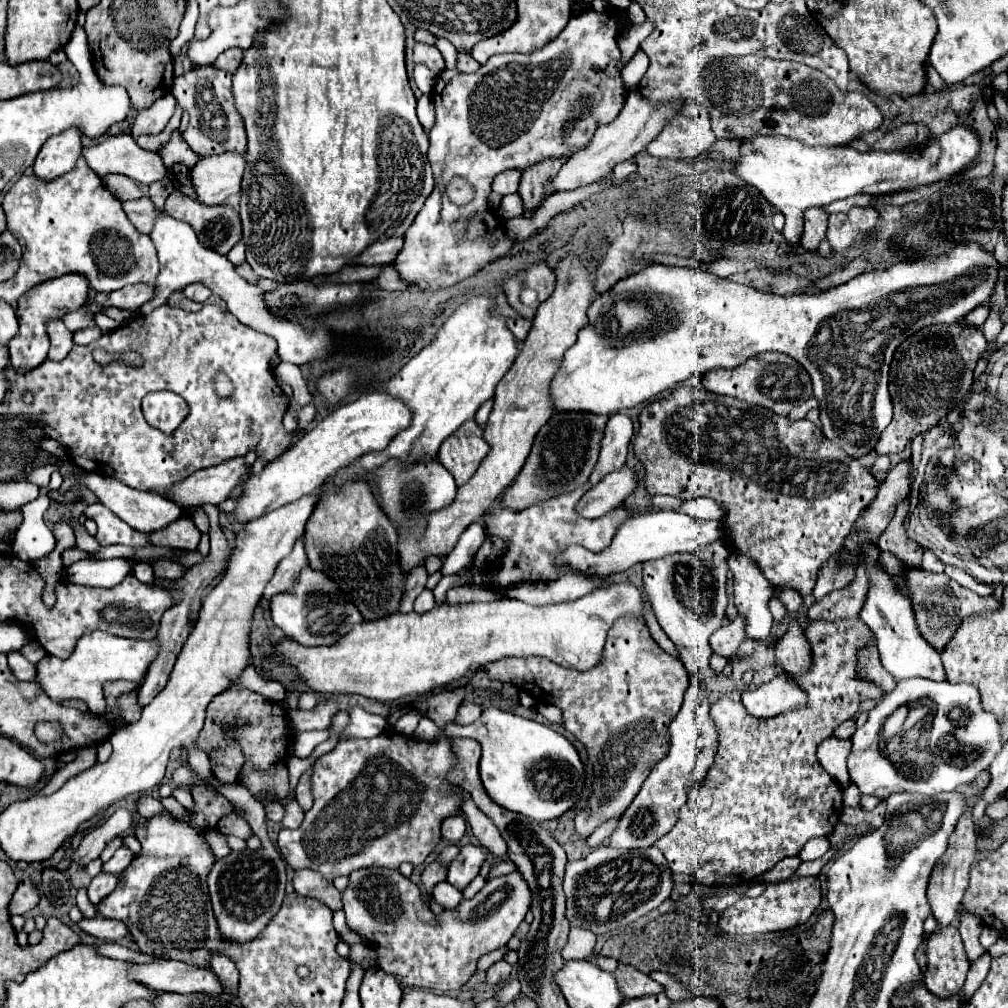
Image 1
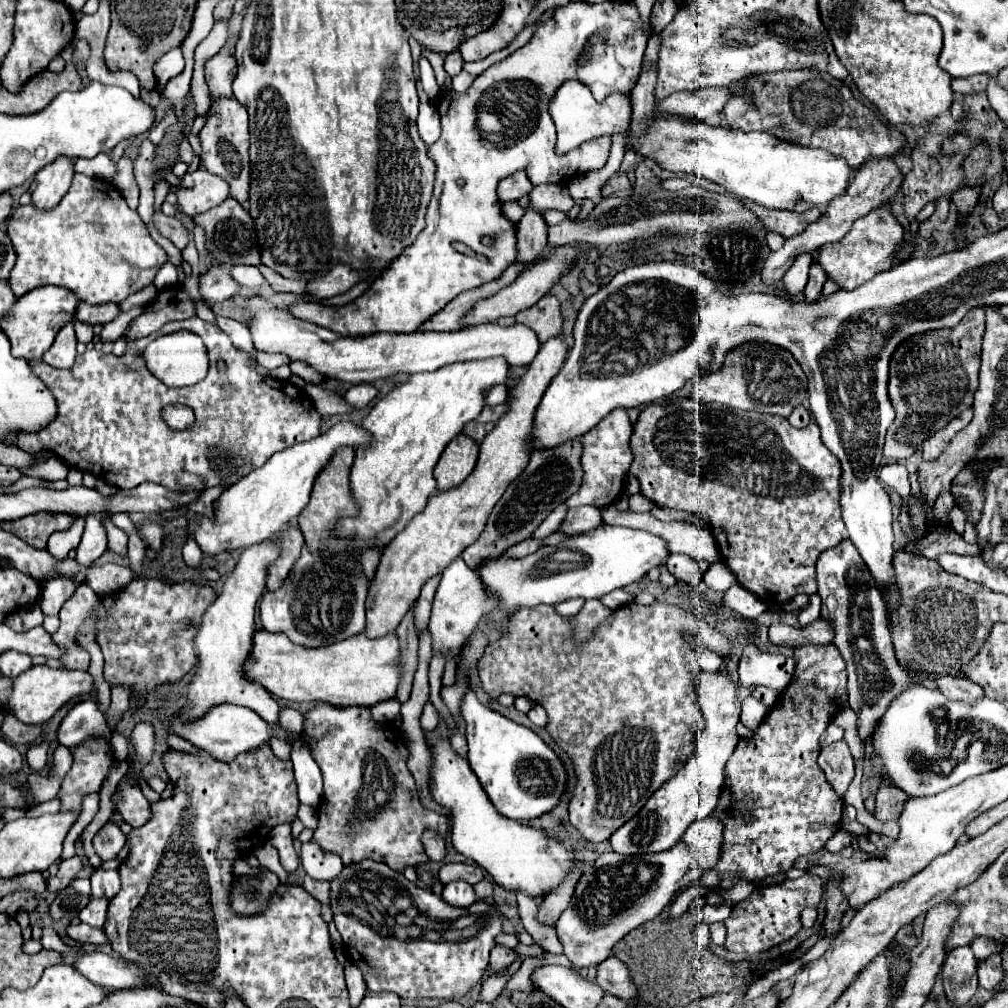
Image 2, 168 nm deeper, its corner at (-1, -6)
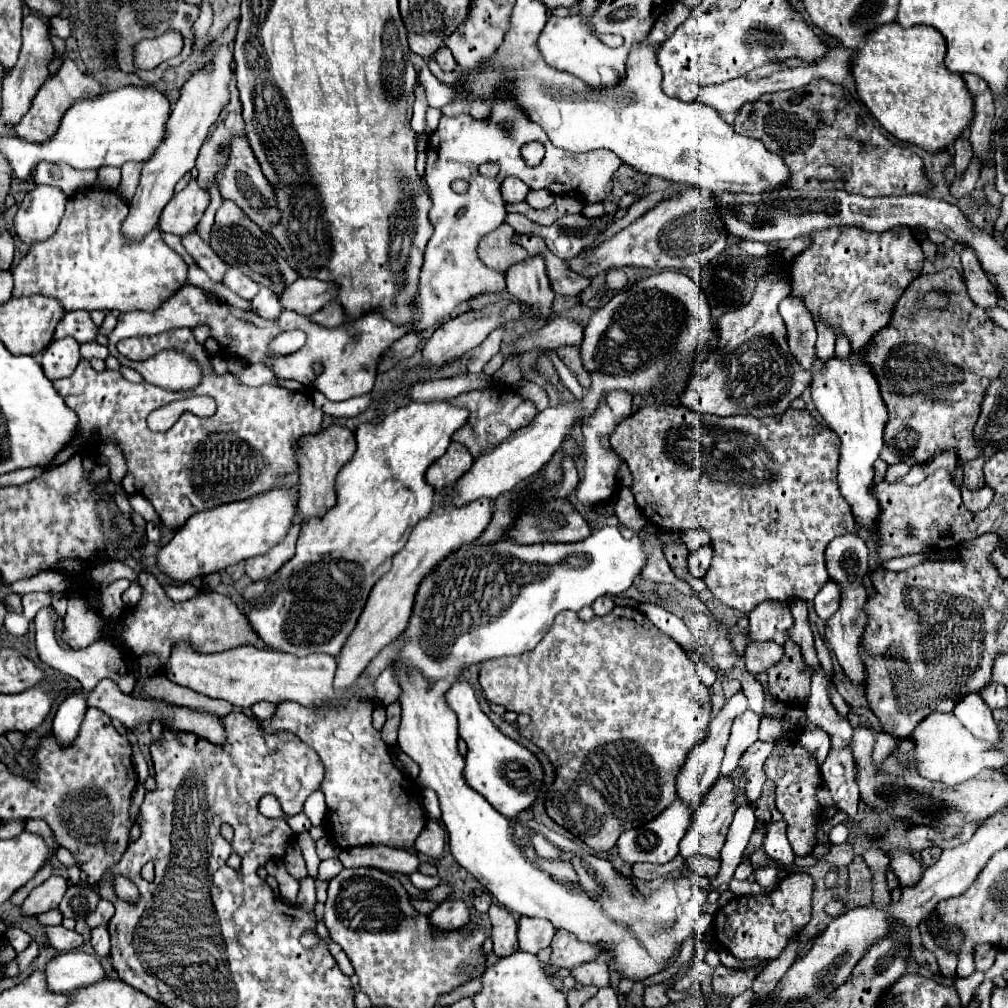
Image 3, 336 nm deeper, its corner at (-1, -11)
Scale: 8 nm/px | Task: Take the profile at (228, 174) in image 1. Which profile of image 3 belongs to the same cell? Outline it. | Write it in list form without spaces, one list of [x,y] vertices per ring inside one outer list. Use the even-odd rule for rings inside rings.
[[[189,180],[189,184],[181,192],[177,192],[163,208],[159,228],[163,232],[171,232],[177,236],[193,232],[203,212],[207,210],[209,202],[211,202],[209,192],[203,190],[197,184],[197,180]]]

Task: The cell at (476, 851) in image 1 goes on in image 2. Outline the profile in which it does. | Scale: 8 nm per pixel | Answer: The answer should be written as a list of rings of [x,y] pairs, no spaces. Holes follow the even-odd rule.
[[[465,881],[447,883],[441,891],[441,897],[445,903],[449,903],[453,907],[469,907],[471,903],[475,903],[475,891]]]

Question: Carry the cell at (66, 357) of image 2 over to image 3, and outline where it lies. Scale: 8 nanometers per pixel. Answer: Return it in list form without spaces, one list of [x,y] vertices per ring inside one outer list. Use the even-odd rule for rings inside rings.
[[[65,336],[61,340],[53,340],[49,348],[41,354],[41,366],[49,380],[71,376],[81,360],[79,354],[79,342],[71,336]]]

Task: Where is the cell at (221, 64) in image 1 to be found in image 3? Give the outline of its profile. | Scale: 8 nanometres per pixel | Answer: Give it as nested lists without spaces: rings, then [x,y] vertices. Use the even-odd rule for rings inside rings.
[[[231,76],[229,82],[229,94],[231,100],[219,114],[217,122],[211,126],[207,140],[203,142],[199,156],[197,156],[197,170],[199,170],[199,186],[207,188],[207,180],[213,180],[215,172],[225,164],[227,160],[227,148],[229,140],[235,134],[245,132],[243,128],[243,118],[241,118],[241,102],[239,102],[239,92],[235,86],[235,76]]]

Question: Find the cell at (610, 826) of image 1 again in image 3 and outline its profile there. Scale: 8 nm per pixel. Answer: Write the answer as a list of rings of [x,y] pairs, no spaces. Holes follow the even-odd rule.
[[[523,916],[519,920],[519,948],[523,952],[537,954],[541,948],[549,946],[555,934],[555,928],[551,928],[549,920],[537,920],[539,926],[531,926],[531,918]]]

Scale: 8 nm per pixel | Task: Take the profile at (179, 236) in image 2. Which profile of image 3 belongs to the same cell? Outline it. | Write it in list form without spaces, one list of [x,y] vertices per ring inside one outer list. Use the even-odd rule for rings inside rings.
[[[189,232],[189,234],[181,236],[181,244],[193,256],[193,260],[207,272],[207,276],[213,282],[219,282],[223,278],[223,272],[227,270],[227,264],[223,264],[223,260],[211,250],[211,246],[207,246],[195,232]]]

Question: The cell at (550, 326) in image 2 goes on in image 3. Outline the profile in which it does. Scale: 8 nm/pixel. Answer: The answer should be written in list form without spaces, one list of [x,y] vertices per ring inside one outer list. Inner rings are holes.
[[[559,346],[557,354],[575,372],[577,380],[581,382],[581,386],[587,386],[589,384],[589,376],[587,376],[587,372],[585,372],[585,368],[583,368],[583,364],[579,360],[579,348],[577,346]]]

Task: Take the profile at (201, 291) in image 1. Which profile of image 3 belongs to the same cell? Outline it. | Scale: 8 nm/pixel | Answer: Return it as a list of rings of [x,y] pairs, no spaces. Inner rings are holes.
[[[229,268],[225,278],[221,280],[231,292],[235,292],[237,296],[245,298],[245,300],[253,300],[255,292],[259,290],[259,284],[255,284],[251,278],[247,278],[243,272],[235,270],[235,268]]]

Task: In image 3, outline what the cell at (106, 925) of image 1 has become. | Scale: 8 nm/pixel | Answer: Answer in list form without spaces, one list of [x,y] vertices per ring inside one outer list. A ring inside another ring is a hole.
[[[49,926],[47,928],[47,936],[49,936],[49,942],[53,948],[61,950],[61,952],[67,952],[67,950],[75,950],[83,944],[83,938],[79,932],[75,930],[67,930],[63,926]]]

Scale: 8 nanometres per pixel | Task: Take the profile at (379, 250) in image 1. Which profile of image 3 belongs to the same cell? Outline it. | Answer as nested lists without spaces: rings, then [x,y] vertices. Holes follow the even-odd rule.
[[[297,278],[295,284],[291,284],[291,288],[285,288],[285,292],[279,296],[279,302],[283,308],[291,308],[309,316],[323,308],[323,304],[333,302],[337,294],[339,286],[331,282],[317,278]]]

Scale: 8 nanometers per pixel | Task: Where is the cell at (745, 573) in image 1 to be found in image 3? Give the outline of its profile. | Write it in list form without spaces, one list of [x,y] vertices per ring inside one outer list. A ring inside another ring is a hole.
[[[739,690],[737,694],[733,694],[725,706],[721,708],[721,712],[711,720],[709,724],[709,734],[707,734],[707,740],[703,740],[703,744],[695,746],[689,756],[687,756],[687,762],[683,764],[681,772],[679,772],[679,780],[677,780],[677,794],[683,796],[683,800],[699,800],[699,796],[703,796],[703,792],[707,792],[711,788],[711,784],[719,778],[719,766],[721,766],[721,760],[723,760],[723,750],[725,750],[725,744],[727,744],[727,738],[729,738],[729,730],[731,730],[731,724],[737,716],[741,716],[743,712],[747,710],[747,696],[743,694],[743,690]]]

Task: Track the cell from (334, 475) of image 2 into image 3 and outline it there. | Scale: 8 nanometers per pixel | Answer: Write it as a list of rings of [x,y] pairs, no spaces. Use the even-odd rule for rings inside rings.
[[[331,426],[321,430],[313,436],[305,436],[299,444],[299,514],[303,520],[323,518],[327,510],[335,506],[337,492],[335,492],[335,478],[339,470],[353,458],[355,454],[355,434],[341,426]]]

